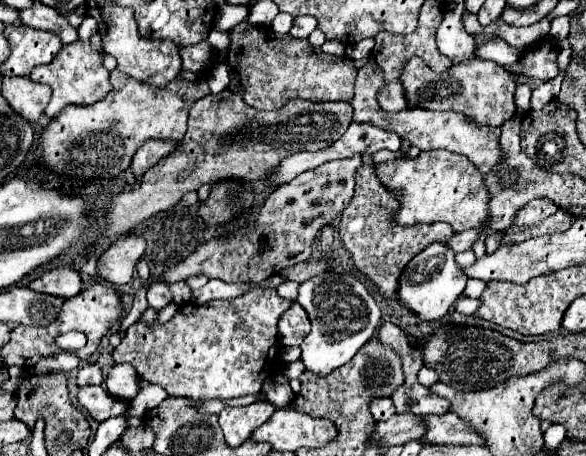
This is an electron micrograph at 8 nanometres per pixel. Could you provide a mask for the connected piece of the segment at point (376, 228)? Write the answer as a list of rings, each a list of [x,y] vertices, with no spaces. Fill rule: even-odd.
[[[362,164],[356,172],[356,190],[350,204],[344,208],[344,214],[338,224],[338,234],[342,244],[352,252],[354,264],[360,272],[364,272],[386,298],[396,298],[396,284],[404,264],[412,260],[418,252],[422,252],[428,244],[438,238],[452,236],[452,228],[444,222],[438,224],[416,224],[416,226],[400,226],[394,220],[394,214],[400,210],[398,200],[382,186],[376,178],[372,164]]]

